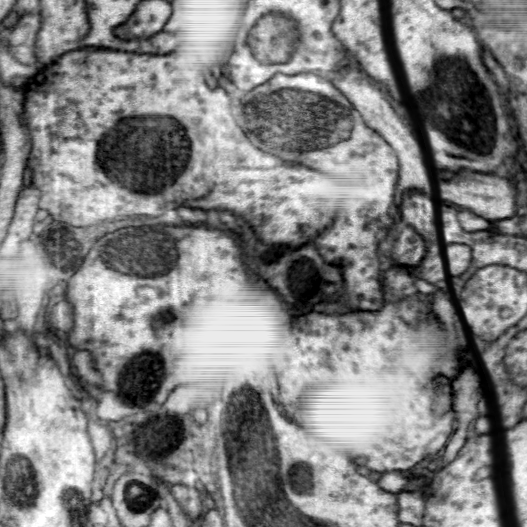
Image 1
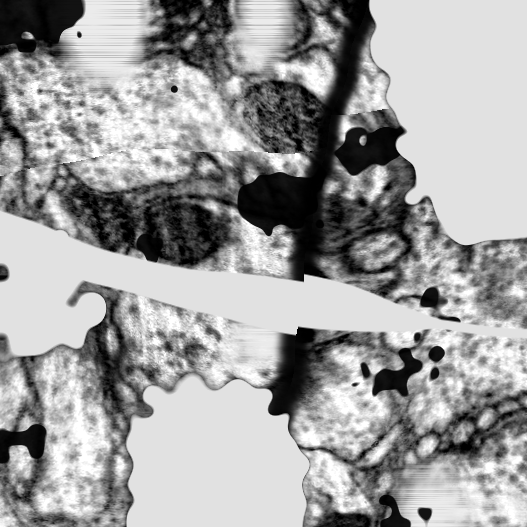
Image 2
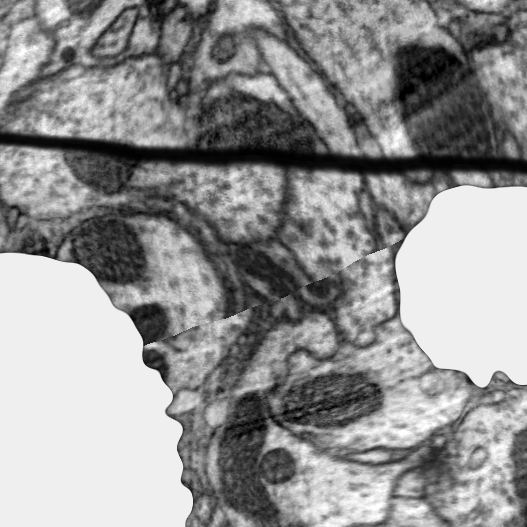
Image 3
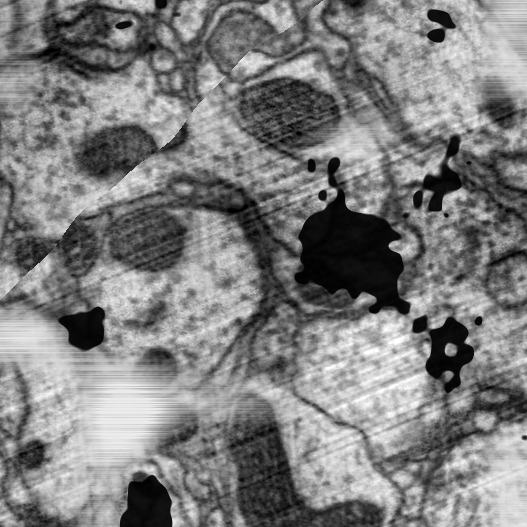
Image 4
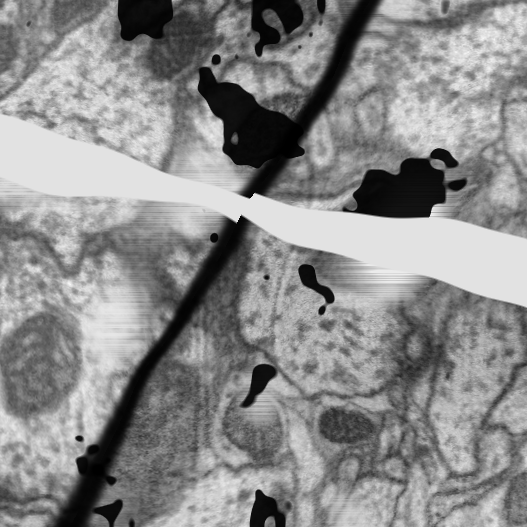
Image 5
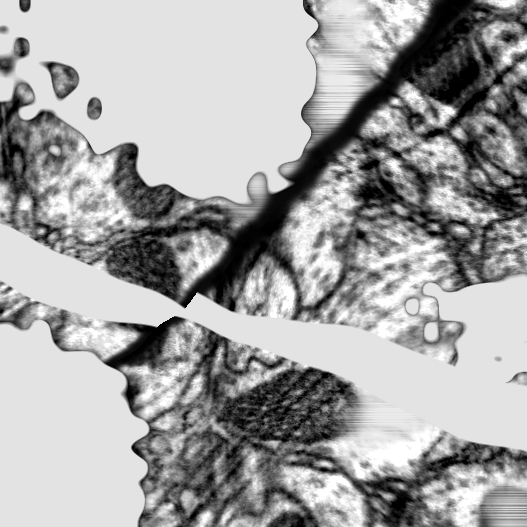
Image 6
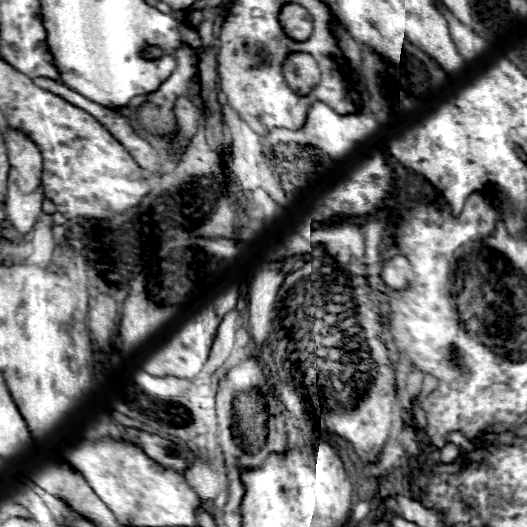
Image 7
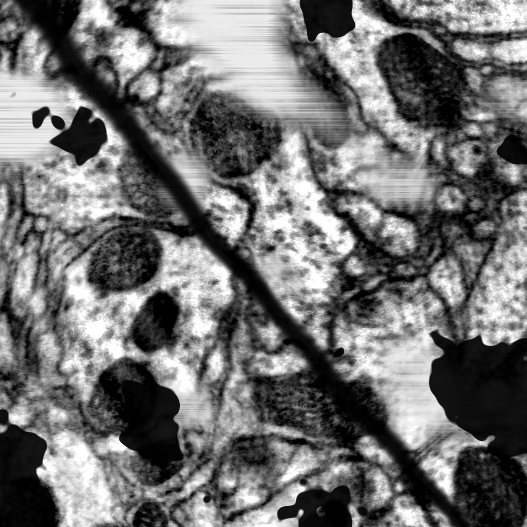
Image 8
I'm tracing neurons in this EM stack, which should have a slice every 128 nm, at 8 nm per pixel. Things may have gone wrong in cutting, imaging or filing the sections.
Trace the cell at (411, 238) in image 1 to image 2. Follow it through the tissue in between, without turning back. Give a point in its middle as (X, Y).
(377, 251)

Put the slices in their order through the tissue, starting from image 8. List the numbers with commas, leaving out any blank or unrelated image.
8, 6, 3, 1, 4, 2, 5, 7

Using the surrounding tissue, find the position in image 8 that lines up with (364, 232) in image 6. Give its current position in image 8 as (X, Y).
(359, 312)

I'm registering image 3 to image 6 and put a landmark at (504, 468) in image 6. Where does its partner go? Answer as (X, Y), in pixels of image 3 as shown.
(522, 403)

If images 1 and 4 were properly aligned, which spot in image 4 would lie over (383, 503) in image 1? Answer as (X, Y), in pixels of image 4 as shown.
(385, 490)

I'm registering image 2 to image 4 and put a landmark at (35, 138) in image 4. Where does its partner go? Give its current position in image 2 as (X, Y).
(47, 114)

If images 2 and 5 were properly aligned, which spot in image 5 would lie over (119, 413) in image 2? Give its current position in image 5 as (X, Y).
(419, 401)

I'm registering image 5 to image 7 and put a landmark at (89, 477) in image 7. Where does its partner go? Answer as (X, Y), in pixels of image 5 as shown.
(399, 495)

